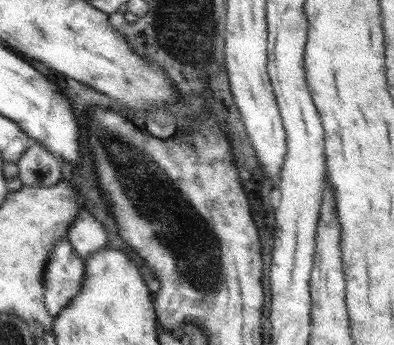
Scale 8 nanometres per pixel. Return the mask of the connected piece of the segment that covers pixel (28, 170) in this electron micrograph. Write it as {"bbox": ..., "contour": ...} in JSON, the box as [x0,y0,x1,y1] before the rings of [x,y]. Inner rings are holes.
{"bbox":[18,144,62,188],"contour":[[[30,144],[18,162],[18,178],[25,186],[46,188],[60,182],[62,162],[38,145]]]}

